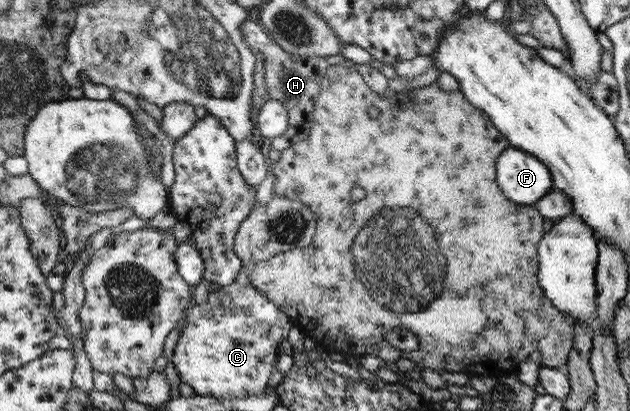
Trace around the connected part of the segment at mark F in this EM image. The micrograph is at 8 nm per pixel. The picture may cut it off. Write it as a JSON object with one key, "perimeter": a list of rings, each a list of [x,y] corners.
{"perimeter":[[[509,147],[497,159],[498,185],[514,204],[535,205],[552,190],[553,175],[537,156]]]}

